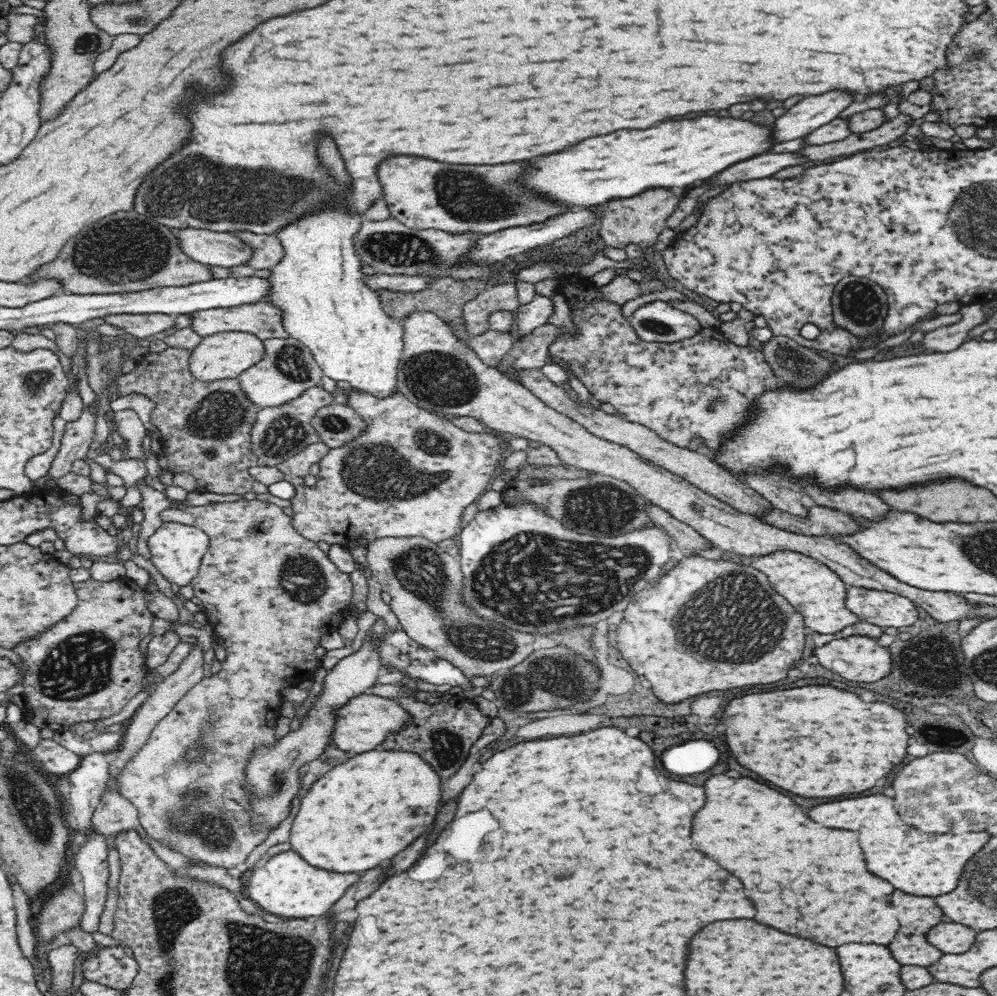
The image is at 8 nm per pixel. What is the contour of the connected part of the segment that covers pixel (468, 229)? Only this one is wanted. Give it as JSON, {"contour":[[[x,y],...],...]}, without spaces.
{"contour":[[[390,156],[380,162],[378,180],[384,191],[383,200],[393,219],[412,230],[440,230],[458,234],[481,234],[482,236],[504,231],[514,226],[530,226],[546,222],[558,214],[580,210],[580,208],[562,207],[542,200],[540,195],[532,194],[516,184],[516,178],[524,170],[524,162],[512,162],[504,166],[448,166],[444,162],[434,162],[428,158],[416,156]]]}

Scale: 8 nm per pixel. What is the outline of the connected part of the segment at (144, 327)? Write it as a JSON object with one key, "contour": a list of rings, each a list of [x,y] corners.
{"contour":[[[107,314],[105,324],[122,329],[137,341],[142,338],[161,336],[165,330],[175,326],[170,314]]]}

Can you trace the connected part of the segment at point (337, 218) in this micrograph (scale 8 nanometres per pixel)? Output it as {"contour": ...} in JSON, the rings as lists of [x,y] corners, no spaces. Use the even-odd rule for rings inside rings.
{"contour":[[[337,204],[316,210],[304,218],[286,224],[275,236],[284,249],[284,258],[272,268],[269,282],[269,302],[281,310],[282,327],[296,341],[303,342],[323,370],[323,374],[359,391],[387,397],[397,390],[397,368],[403,353],[404,327],[383,310],[377,291],[366,285],[354,239],[359,234],[363,218]]]}

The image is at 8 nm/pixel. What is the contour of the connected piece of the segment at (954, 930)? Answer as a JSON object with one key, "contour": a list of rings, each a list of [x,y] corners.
{"contour":[[[950,922],[934,926],[928,932],[928,942],[932,942],[932,946],[942,950],[944,954],[962,954],[964,950],[970,950],[977,933],[968,926]]]}

